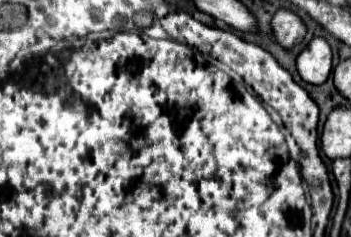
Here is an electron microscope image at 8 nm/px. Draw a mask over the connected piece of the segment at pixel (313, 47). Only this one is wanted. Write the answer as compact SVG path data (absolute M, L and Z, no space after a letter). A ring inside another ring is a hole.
M314 37L296 59L296 69L302 81L322 85L332 71L332 51L324 37Z

